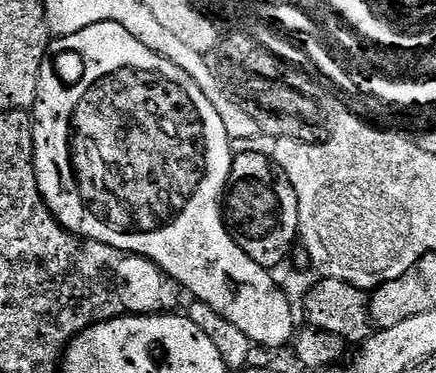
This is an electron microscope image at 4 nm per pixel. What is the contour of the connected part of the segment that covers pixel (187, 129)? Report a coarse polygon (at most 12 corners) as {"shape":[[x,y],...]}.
{"shape":[[120,23],[53,38],[32,110],[69,233],[255,346],[296,336],[230,238],[208,95]]}

